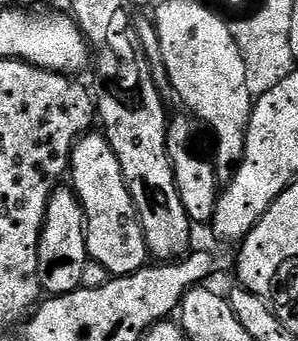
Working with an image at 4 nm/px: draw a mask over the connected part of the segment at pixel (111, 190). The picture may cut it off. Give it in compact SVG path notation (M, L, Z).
M104 133L82 134L73 143L69 170L71 178L73 174L72 189L85 210L85 243L90 259L103 264L111 276L131 274L145 268L150 252L145 246L141 221L137 219L137 209L125 183L123 168L119 168L119 160Z

